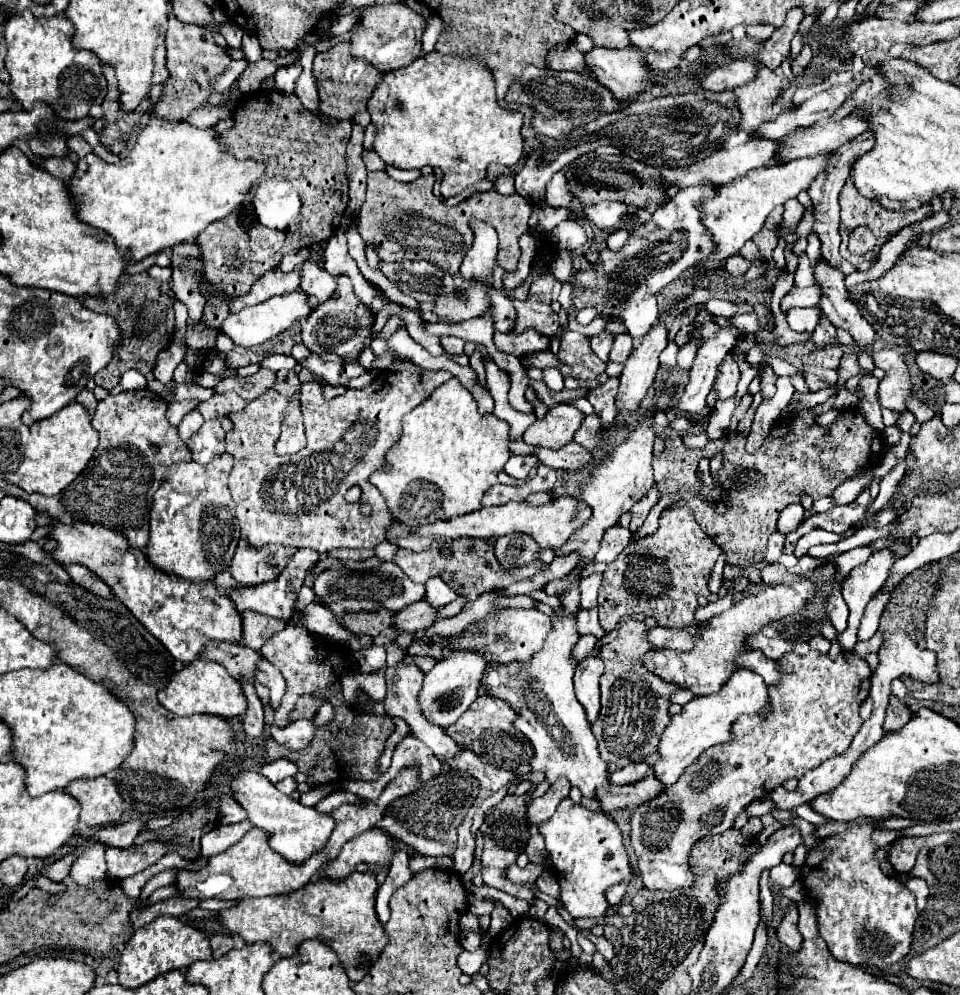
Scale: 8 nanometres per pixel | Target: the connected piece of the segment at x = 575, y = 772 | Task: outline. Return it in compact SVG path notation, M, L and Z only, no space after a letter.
M578 579L572 581L568 589L558 593L558 601L562 609L550 615L552 631L548 633L544 647L524 663L488 663L480 683L488 695L506 701L516 711L518 717L514 719L514 727L526 735L534 747L534 755L530 759L532 771L544 771L548 783L554 783L560 775L566 775L584 797L594 797L598 787L610 787L610 773L606 761L602 761L598 753L596 737L592 735L582 705L574 697L572 685L572 677L578 665L578 659L572 657L572 649L580 639L576 629L576 615L582 609Z

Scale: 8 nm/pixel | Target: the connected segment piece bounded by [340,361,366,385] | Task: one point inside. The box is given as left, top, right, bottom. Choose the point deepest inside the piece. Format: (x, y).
(351, 369)

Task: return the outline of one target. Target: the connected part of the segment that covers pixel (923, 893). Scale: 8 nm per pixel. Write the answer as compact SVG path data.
M912 877L906 882L906 887L913 892L916 897L916 905L919 912L922 912L928 901L930 895L930 889L923 878Z

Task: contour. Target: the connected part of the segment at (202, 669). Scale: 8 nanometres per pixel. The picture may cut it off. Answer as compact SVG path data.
M196 659L186 665L180 673L172 675L162 691L158 691L158 701L176 715L218 715L222 719L242 717L246 711L246 697L242 697L242 689L238 689L238 681L222 669L222 665L212 661Z

